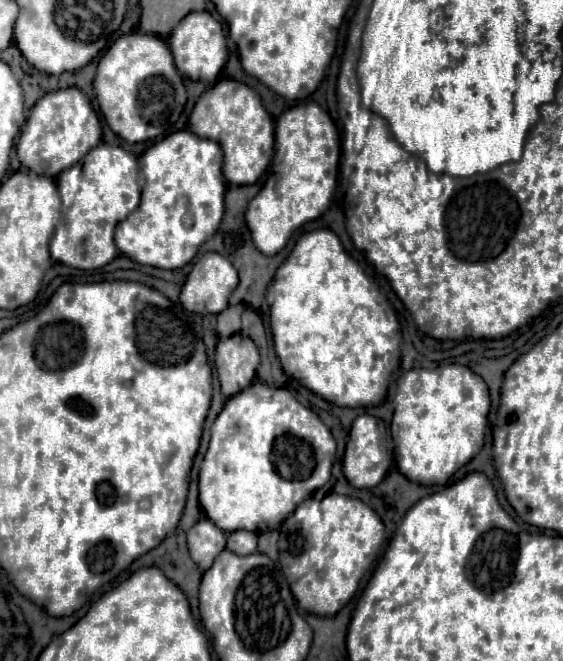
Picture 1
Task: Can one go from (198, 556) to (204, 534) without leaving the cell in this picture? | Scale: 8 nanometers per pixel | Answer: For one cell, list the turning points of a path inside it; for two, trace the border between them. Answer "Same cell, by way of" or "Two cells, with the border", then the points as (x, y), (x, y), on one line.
Same cell, by way of (196, 551)

